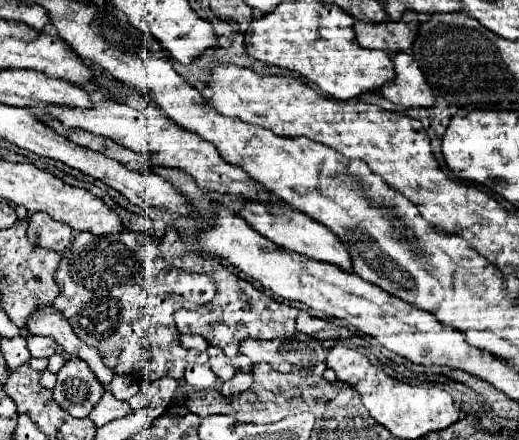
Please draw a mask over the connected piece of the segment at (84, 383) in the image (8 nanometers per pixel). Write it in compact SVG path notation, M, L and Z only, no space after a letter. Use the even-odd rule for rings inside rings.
M69 358L57 372L53 400L71 416L87 418L93 406L103 396L103 386L91 372L89 364L81 358Z

